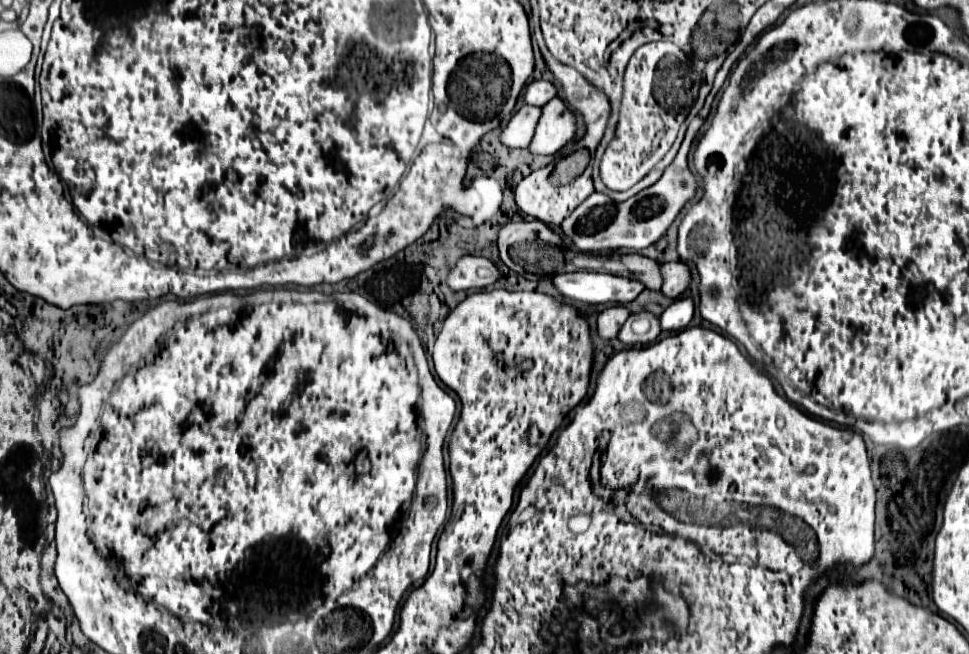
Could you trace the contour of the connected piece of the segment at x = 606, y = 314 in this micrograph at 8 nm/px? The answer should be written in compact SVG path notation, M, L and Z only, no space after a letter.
M626 307L604 309L598 315L598 323L596 323L598 337L602 337L602 339L614 339L616 333L618 333L618 329L624 325L624 321L626 321L628 315L630 315L630 311Z

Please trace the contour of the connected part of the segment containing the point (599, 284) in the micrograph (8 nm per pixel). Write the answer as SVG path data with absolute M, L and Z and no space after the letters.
M594 271L554 275L552 283L564 299L588 305L602 305L602 303L626 305L634 301L642 291L642 283L638 281Z

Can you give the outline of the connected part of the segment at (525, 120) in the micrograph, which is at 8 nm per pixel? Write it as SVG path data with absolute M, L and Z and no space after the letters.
M524 105L520 111L516 111L504 131L500 133L500 143L506 147L526 147L530 143L530 137L534 135L534 125L538 123L538 107Z

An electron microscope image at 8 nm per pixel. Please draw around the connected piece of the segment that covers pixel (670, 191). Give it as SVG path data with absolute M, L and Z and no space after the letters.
M688 135L676 159L664 169L662 177L652 187L640 191L628 201L612 203L610 197L602 193L592 193L562 221L560 225L562 235L570 239L580 253L598 253L598 251L616 251L616 249L630 249L638 253L648 245L656 243L662 237L662 233L666 233L670 223L676 219L684 203L696 191L696 179L688 171L688 163L686 163L690 143L692 137Z

